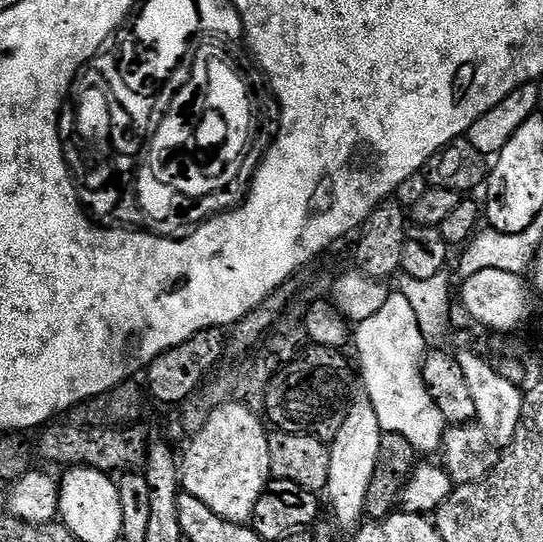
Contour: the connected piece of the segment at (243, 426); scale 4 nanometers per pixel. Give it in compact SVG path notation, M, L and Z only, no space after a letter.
M220 406L198 433L188 438L185 457L179 461L179 485L195 495L199 503L207 503L224 521L245 523L252 518L259 495L271 480L269 433L264 420L255 421L246 409Z

